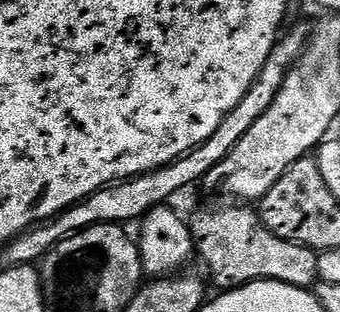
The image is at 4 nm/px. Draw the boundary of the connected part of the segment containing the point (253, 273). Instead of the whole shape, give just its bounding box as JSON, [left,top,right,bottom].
[190,204,317,291]

